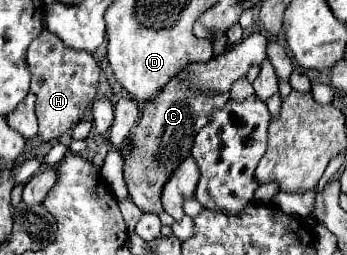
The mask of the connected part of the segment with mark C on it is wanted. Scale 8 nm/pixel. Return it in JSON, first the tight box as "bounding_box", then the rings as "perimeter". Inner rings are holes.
{"bounding_box":[124,77,230,213],"perimeter":[[[178,77],[170,79],[168,85],[156,93],[156,97],[144,105],[142,117],[134,127],[134,139],[132,139],[132,151],[124,161],[126,169],[126,185],[132,201],[146,213],[162,213],[160,193],[162,185],[166,183],[166,177],[174,171],[174,165],[182,161],[182,157],[190,155],[194,137],[206,121],[210,121],[210,113],[218,105],[226,105],[230,99],[230,93],[188,93],[180,89]]]}

